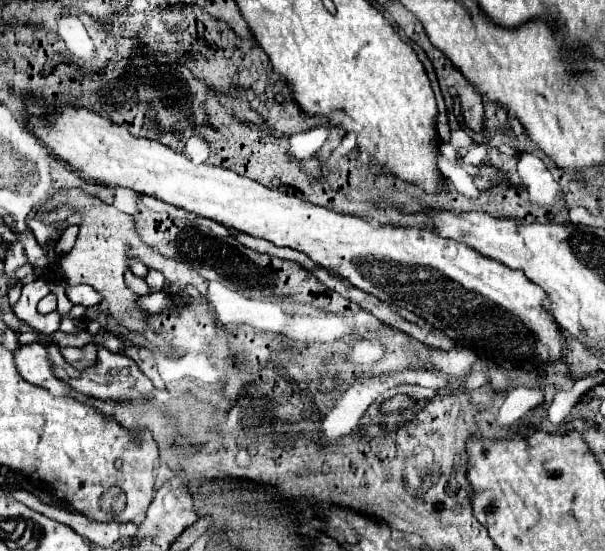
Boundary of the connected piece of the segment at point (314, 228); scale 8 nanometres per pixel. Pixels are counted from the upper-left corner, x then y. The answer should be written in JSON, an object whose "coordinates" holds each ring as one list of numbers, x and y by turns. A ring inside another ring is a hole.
{"coordinates":[[29,107,29,127,33,133,43,139,45,147,51,149,61,161,69,163,69,167,79,173,87,181,105,183,105,185,121,185,133,189,137,193,151,195,169,205,195,213,199,217,217,221,225,227,237,229,241,233,267,239,277,247,291,247,307,253,313,261,323,267,335,269,351,285,357,289,375,295,381,301,403,307,433,327,441,329,455,343,473,349,479,357,497,363,503,369,519,369,519,371,537,371,545,369,553,361,563,361,565,353,565,337,561,327,557,325,553,313,543,305,547,295,541,287,535,287,525,275,505,267,499,261,491,261,489,257,479,255,471,247,455,241,439,237,427,229,407,229,407,227,373,227,369,221,363,221,353,215,341,215,331,209,301,201,297,197,285,195,275,189,267,189,261,183,241,177,229,169,213,167,213,165,195,165,185,155,175,153,159,141,133,137,125,127,115,125,89,109,77,107,61,107,57,111,47,111,43,107]]}

